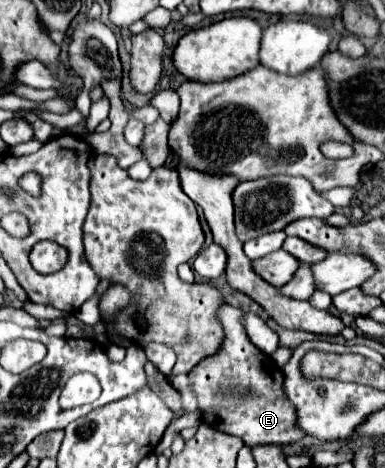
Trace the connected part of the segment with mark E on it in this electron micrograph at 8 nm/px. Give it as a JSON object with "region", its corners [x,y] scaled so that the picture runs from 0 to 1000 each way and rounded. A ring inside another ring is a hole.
{"region":[[[595,650],[564,662],[564,684],[579,697],[584,722],[564,748],[564,756],[527,765],[496,795],[491,808],[501,816],[501,833],[517,855],[517,885],[522,897],[564,910],[564,919],[621,932],[636,953],[657,957],[673,949],[761,949],[782,940],[792,927],[771,919],[766,906],[766,876],[740,859],[735,838],[735,795],[704,761],[688,761],[678,748],[647,731],[636,701],[626,697],[626,662]],[[579,816],[610,816],[631,829],[647,829],[647,850],[626,868],[605,868],[605,859],[584,859],[584,850],[564,850],[564,838],[579,829]]]}

